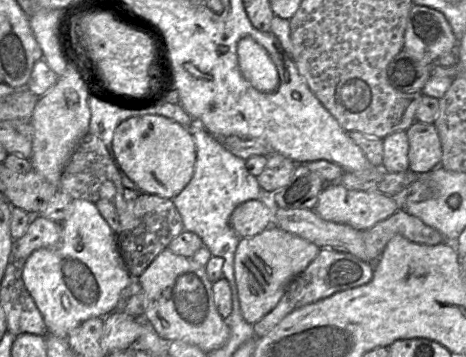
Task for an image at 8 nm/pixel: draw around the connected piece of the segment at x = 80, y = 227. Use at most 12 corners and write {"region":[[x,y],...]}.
{"region":[[95,203],[23,281],[48,333],[115,310],[131,274]]}

